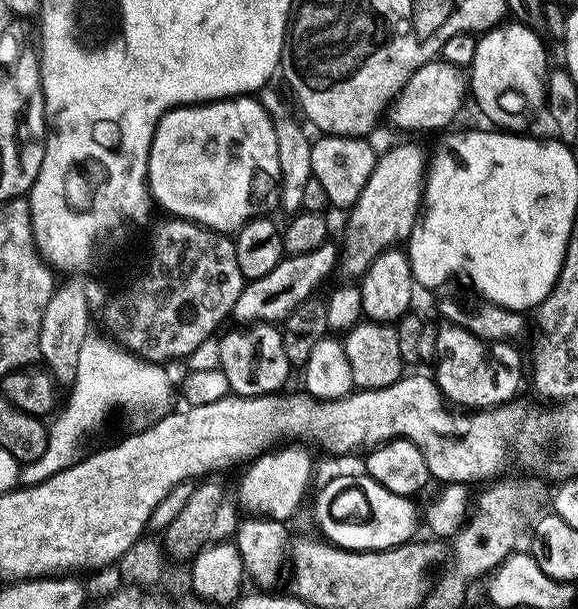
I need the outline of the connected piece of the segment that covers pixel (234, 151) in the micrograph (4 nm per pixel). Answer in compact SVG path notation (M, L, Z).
M241 96L239 98L223 98L218 102L206 102L194 106L178 106L163 114L160 123L156 125L156 131L149 146L147 163L147 189L150 198L157 207L168 210L169 215L177 218L186 218L190 222L198 222L201 226L208 226L211 230L221 232L235 232L244 226L250 219L257 217L268 197L273 197L280 180L278 168L278 140L276 139L276 122L274 118L264 111L260 102L255 102L255 97Z

